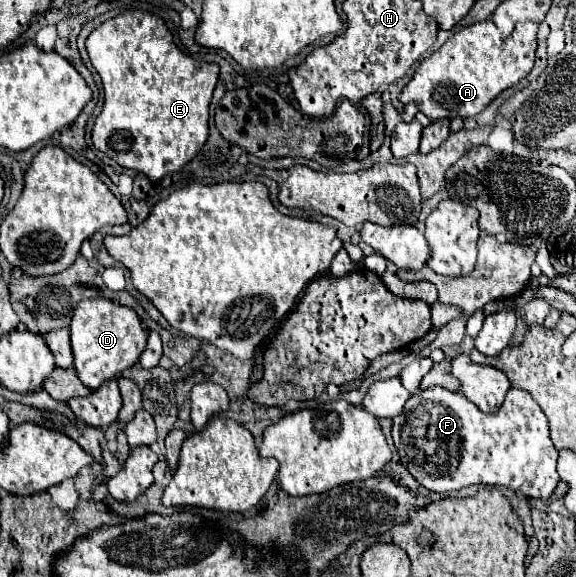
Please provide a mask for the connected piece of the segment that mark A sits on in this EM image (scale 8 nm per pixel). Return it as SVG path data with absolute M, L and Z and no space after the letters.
M492 20L474 22L458 30L446 44L424 58L398 100L414 102L422 114L438 118L468 118L480 114L500 92L518 84L530 74L536 52L536 22L518 22L508 38L500 38Z

